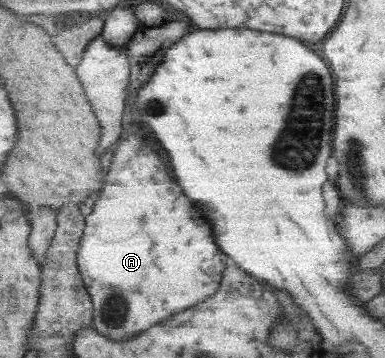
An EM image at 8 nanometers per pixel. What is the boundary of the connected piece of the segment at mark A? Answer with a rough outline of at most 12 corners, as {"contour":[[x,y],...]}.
{"contour":[[141,26],[132,128],[87,217],[93,326],[130,340],[219,291],[228,256],[138,126],[190,28]]}

